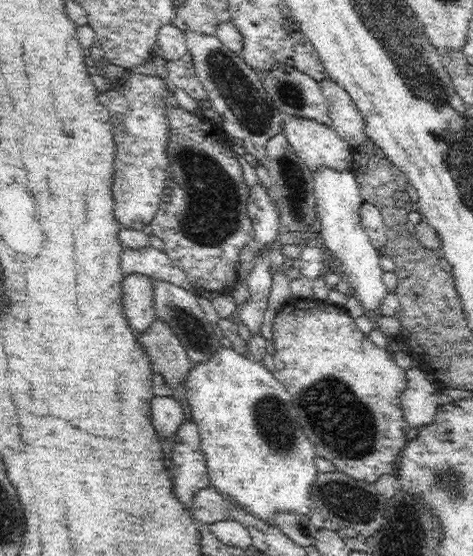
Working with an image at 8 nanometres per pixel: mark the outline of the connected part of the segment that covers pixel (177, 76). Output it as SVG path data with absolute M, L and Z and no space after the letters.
M187 52L181 60L177 62L167 62L168 80L175 86L183 89L185 94L189 94L197 102L207 102L209 93L205 90L205 85L201 79L192 73L193 54Z

